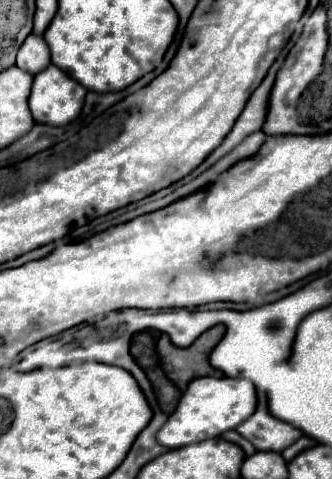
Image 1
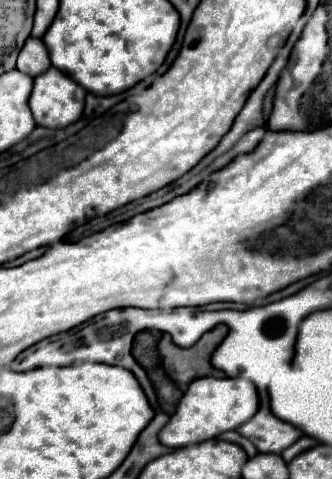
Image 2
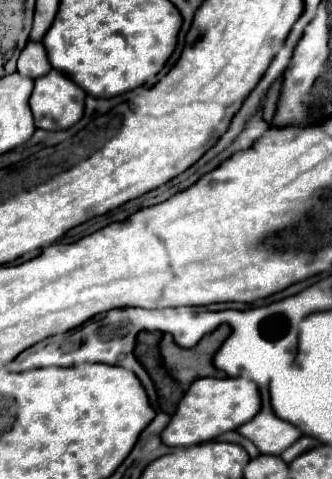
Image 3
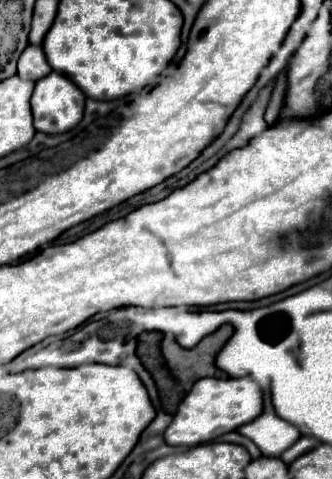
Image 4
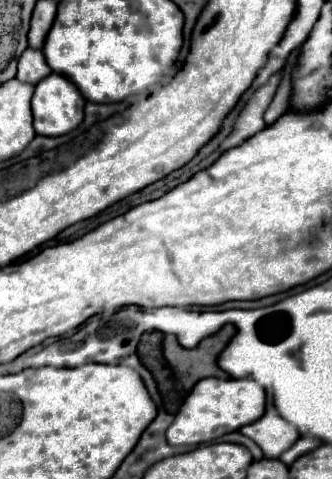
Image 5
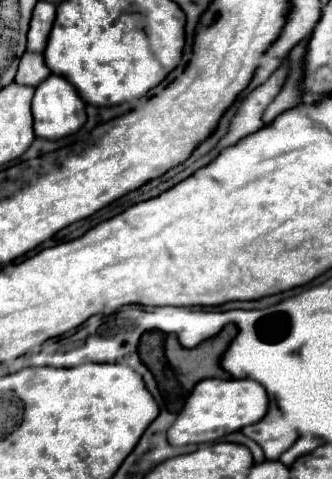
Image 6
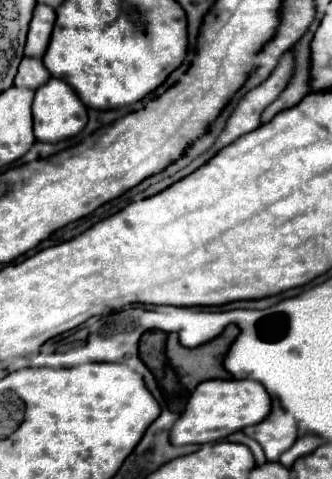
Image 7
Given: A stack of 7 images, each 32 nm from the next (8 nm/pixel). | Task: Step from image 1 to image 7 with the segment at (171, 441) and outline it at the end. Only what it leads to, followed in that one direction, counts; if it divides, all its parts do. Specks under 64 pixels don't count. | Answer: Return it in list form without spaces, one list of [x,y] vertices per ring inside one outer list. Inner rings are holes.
[[[204,380],[190,394],[184,412],[170,428],[170,442],[174,446],[218,442],[246,426],[258,424],[270,412],[270,396],[256,380]]]

